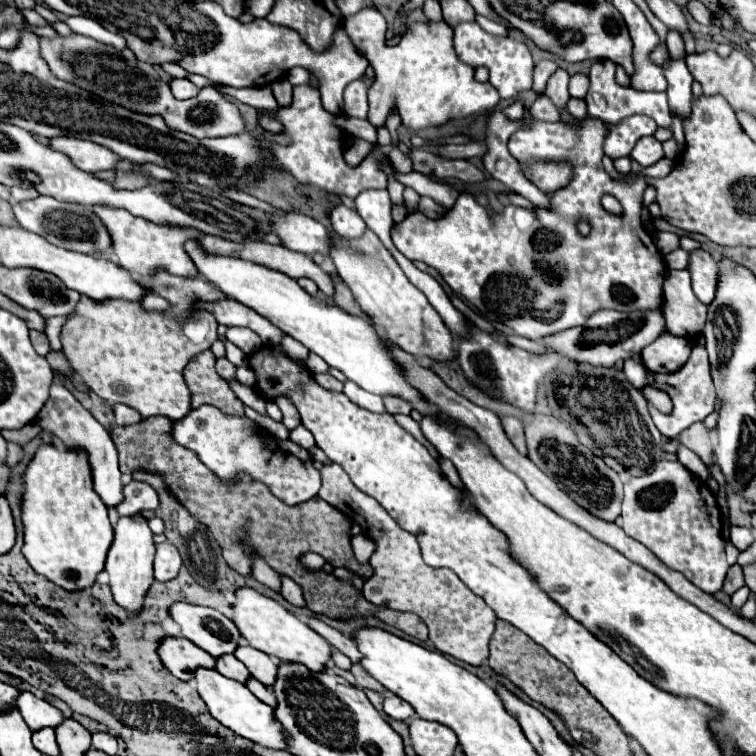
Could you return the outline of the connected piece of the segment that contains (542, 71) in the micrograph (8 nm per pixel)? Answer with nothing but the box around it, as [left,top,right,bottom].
[532,60,558,94]

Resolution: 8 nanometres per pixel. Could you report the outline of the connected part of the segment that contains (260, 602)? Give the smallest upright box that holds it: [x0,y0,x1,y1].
[232,588,332,672]

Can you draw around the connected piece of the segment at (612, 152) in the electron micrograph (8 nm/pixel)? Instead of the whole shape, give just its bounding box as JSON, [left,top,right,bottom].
[604,116,656,160]

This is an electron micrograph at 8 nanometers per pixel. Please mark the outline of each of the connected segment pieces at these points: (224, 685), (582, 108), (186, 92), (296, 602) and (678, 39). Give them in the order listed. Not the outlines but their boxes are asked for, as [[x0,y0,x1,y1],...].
[[192,670,288,750],[566,98,586,118],[170,78,200,100],[282,576,306,608],[666,30,686,58]]

